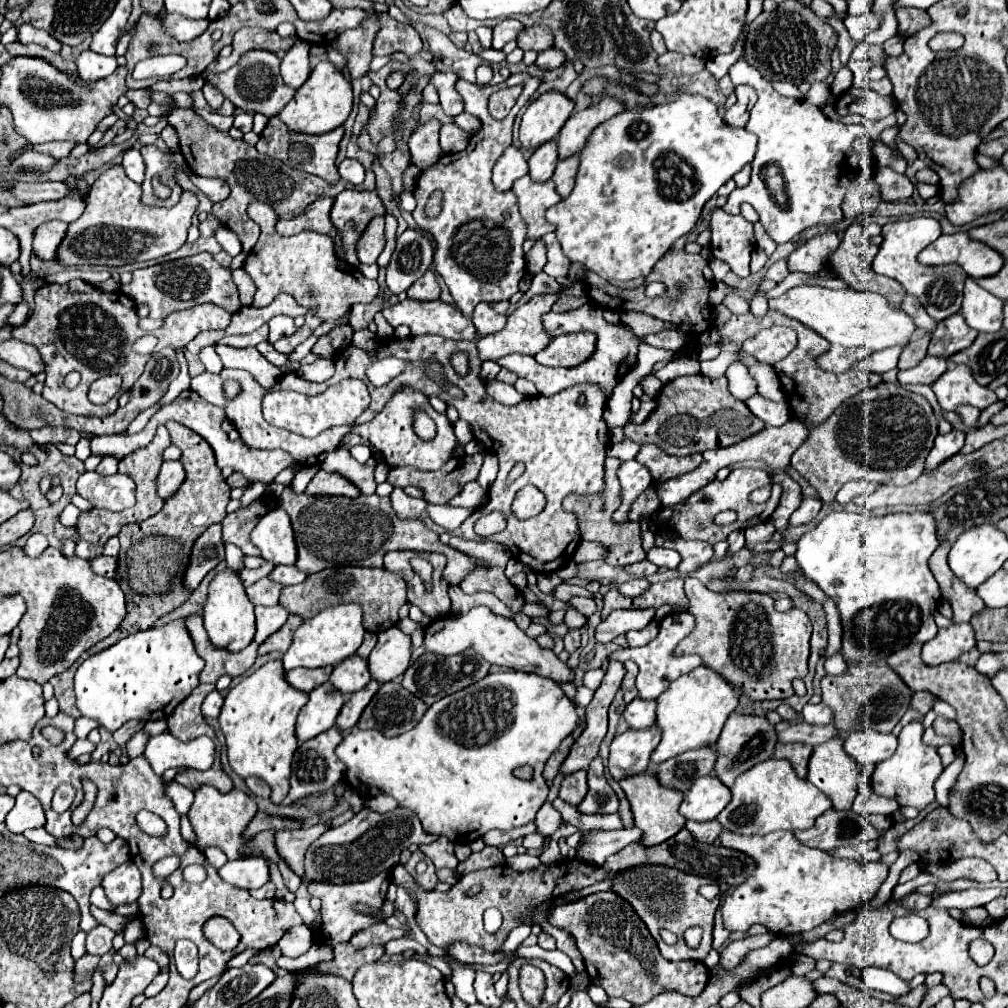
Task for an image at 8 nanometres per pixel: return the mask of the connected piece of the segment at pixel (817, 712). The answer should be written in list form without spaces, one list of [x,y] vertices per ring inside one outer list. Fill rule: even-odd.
[[[818,703],[818,705],[804,705],[802,709],[802,719],[806,723],[812,723],[812,725],[830,725],[834,715],[832,715],[832,709],[826,707],[824,703]]]

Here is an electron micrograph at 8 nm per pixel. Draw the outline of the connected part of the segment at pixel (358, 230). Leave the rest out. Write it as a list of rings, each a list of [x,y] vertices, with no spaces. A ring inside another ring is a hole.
[[[348,189],[336,197],[330,217],[332,217],[334,227],[342,233],[346,261],[350,265],[354,265],[354,267],[360,265],[354,247],[356,247],[360,235],[364,233],[366,225],[370,223],[372,217],[384,215],[384,213],[386,213],[386,209],[376,191]]]

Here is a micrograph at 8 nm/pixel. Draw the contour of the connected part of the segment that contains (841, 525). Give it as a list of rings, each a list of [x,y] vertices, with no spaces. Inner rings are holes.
[[[830,513],[826,515],[812,531],[806,531],[802,533],[802,537],[798,539],[796,547],[796,561],[800,563],[802,571],[812,577],[836,603],[838,603],[838,609],[840,609],[840,617],[842,617],[842,653],[846,657],[846,661],[862,661],[862,659],[878,659],[878,661],[886,661],[886,657],[910,643],[926,643],[930,641],[936,633],[938,633],[938,627],[932,619],[932,613],[936,611],[936,603],[940,599],[940,587],[932,575],[932,571],[928,569],[928,557],[934,553],[934,549],[938,547],[938,537],[936,537],[936,521],[932,517],[932,513],[890,513],[890,515],[884,515],[884,517],[866,517],[866,515],[860,515],[860,513]]]

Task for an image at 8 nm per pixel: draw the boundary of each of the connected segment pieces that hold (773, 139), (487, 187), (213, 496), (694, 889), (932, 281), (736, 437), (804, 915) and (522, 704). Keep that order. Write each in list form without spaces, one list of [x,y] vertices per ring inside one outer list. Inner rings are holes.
[[[742,57],[730,67],[730,77],[732,83],[750,85],[758,93],[758,101],[750,113],[750,121],[746,123],[746,129],[758,135],[758,151],[752,161],[752,181],[744,189],[734,189],[722,209],[734,215],[742,201],[750,203],[758,211],[760,223],[776,245],[792,241],[798,233],[812,225],[836,225],[844,217],[840,205],[844,201],[846,187],[854,179],[858,159],[872,155],[872,143],[866,129],[862,125],[844,125],[830,119],[806,99],[780,95],[774,91],[772,83]],[[772,161],[778,163],[784,179],[786,207],[776,203],[762,175],[766,165]]]
[[[528,73],[510,75],[504,83],[496,87],[476,87],[464,79],[456,83],[458,93],[464,97],[466,111],[480,119],[480,129],[470,137],[470,143],[460,153],[442,155],[428,171],[420,173],[414,189],[418,207],[414,209],[414,219],[420,229],[430,231],[436,241],[434,265],[436,273],[450,287],[454,303],[466,317],[472,315],[474,307],[482,301],[494,303],[510,299],[518,291],[520,279],[526,275],[526,259],[522,253],[522,243],[526,241],[524,219],[516,205],[516,195],[498,193],[492,185],[492,167],[502,151],[512,143],[512,123],[522,105],[538,89],[540,81]],[[524,83],[524,91],[512,107],[510,115],[502,121],[494,121],[488,113],[488,97],[510,85]],[[434,191],[442,193],[442,207],[436,217],[426,217],[424,207]]]
[[[168,421],[166,429],[172,435],[172,443],[182,449],[180,463],[184,465],[184,471],[186,471],[186,479],[182,483],[184,495],[170,497],[158,515],[154,515],[142,523],[136,523],[136,525],[124,525],[122,531],[118,533],[120,541],[136,541],[126,553],[126,561],[130,565],[128,583],[120,581],[124,595],[126,595],[128,615],[122,621],[120,629],[116,629],[108,639],[96,643],[92,649],[88,649],[82,655],[92,655],[98,651],[104,651],[110,645],[118,643],[120,639],[128,637],[130,633],[146,631],[160,617],[164,617],[166,613],[180,607],[190,597],[190,591],[184,591],[182,581],[180,581],[182,573],[188,565],[190,549],[192,549],[194,541],[200,537],[200,533],[206,529],[206,525],[220,523],[226,515],[226,505],[230,501],[230,487],[228,487],[226,479],[222,477],[220,469],[216,467],[214,451],[208,447],[208,443],[204,439],[200,439],[200,435],[196,435],[194,431],[190,431],[188,427],[184,427],[180,423]]]
[[[648,865],[648,867],[634,867],[632,871],[620,871],[620,875],[612,877],[612,891],[620,895],[622,899],[630,901],[634,911],[640,915],[640,919],[646,923],[650,935],[656,939],[658,949],[668,961],[702,961],[708,951],[712,949],[712,923],[714,923],[714,911],[718,907],[718,897],[714,901],[704,899],[698,889],[704,885],[704,877],[690,875],[684,871],[676,871],[674,867],[660,867],[660,865]],[[698,925],[702,933],[702,941],[696,949],[688,949],[684,943],[682,933]],[[668,929],[678,937],[678,943],[674,947],[666,945],[660,939],[660,931]]]
[[[914,217],[914,219],[900,219],[890,221],[882,227],[882,245],[878,247],[878,255],[874,259],[874,271],[878,275],[896,279],[908,293],[922,299],[922,307],[930,317],[942,321],[962,307],[962,287],[966,281],[966,271],[960,265],[940,265],[940,267],[926,267],[916,261],[916,255],[936,241],[942,235],[940,223],[932,217]]]
[[[684,375],[676,377],[664,385],[660,395],[656,397],[656,411],[648,417],[646,423],[634,425],[628,423],[624,427],[626,437],[636,443],[656,443],[668,455],[684,457],[692,453],[704,453],[706,449],[730,447],[738,441],[744,441],[750,435],[760,433],[766,425],[762,419],[754,417],[744,401],[738,401],[728,391],[728,379],[718,377],[710,379],[706,375]],[[694,421],[700,421],[694,423]]]
[[[724,829],[720,833],[720,843],[728,849],[746,853],[756,863],[756,871],[742,885],[724,895],[722,923],[730,933],[748,931],[752,925],[764,925],[770,933],[784,937],[810,931],[830,917],[844,915],[872,901],[888,877],[888,865],[882,861],[858,863],[852,859],[838,859],[826,851],[798,843],[792,831],[746,837]]]
[[[502,671],[502,673],[488,673],[484,679],[480,679],[480,681],[472,683],[472,685],[468,685],[466,689],[456,691],[454,695],[448,695],[448,697],[440,699],[438,703],[434,703],[434,705],[426,711],[426,715],[422,717],[422,721],[420,721],[412,731],[406,731],[404,735],[398,735],[398,737],[384,737],[384,735],[378,733],[376,729],[362,731],[362,729],[354,727],[354,729],[344,737],[344,741],[338,745],[336,755],[340,757],[340,761],[346,763],[346,781],[348,781],[354,789],[366,793],[368,789],[378,787],[382,793],[392,795],[392,797],[398,801],[398,805],[412,809],[412,811],[420,817],[420,821],[422,821],[422,825],[424,825],[424,829],[426,829],[428,833],[446,835],[446,837],[448,837],[450,841],[454,841],[454,843],[466,843],[466,845],[468,845],[468,843],[480,839],[482,835],[486,835],[486,833],[492,831],[492,829],[504,829],[504,831],[508,831],[508,829],[522,827],[522,825],[534,821],[538,809],[546,803],[546,797],[548,797],[548,785],[546,785],[546,781],[544,781],[544,777],[542,777],[544,765],[546,765],[548,757],[558,749],[558,745],[562,743],[562,739],[568,737],[568,735],[578,727],[578,723],[580,723],[580,717],[578,717],[578,713],[576,713],[576,707],[574,707],[574,705],[570,703],[570,699],[564,695],[564,691],[560,689],[560,685],[556,685],[556,683],[550,681],[550,679],[542,679],[540,675],[534,675],[534,673],[524,673],[524,671]],[[520,765],[530,765],[530,767],[534,769],[534,779],[532,779],[532,781],[522,781],[522,779],[516,779],[516,777],[512,775],[512,771],[514,771],[516,767],[520,767]]]

